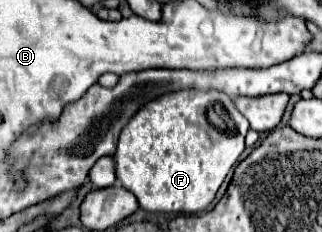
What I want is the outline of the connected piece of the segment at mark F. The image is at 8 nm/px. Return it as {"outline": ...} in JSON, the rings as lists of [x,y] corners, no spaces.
{"outline":[[[182,89],[166,93],[140,109],[122,129],[116,149],[116,177],[132,191],[144,211],[152,213],[202,213],[214,201],[216,191],[226,179],[232,165],[244,151],[248,121],[236,111],[232,99],[220,91]]]}

